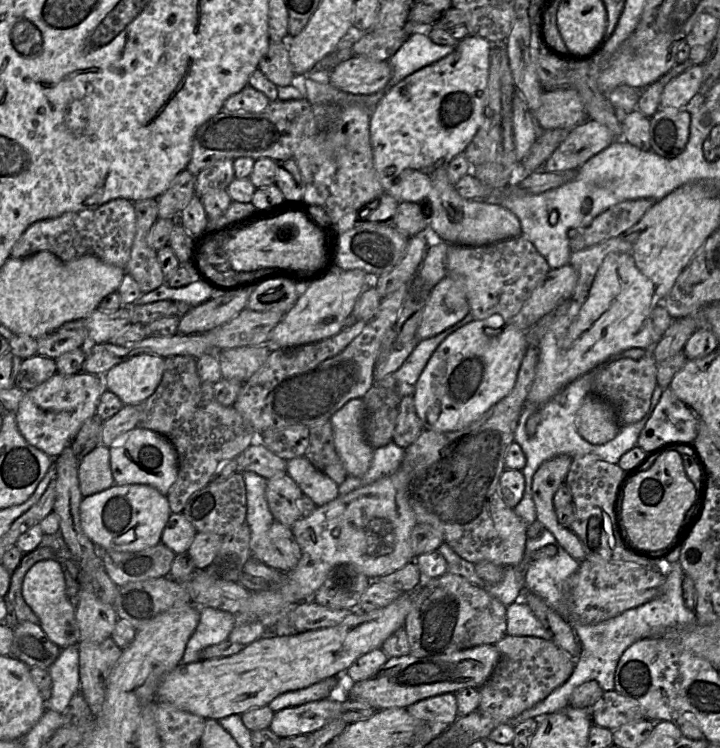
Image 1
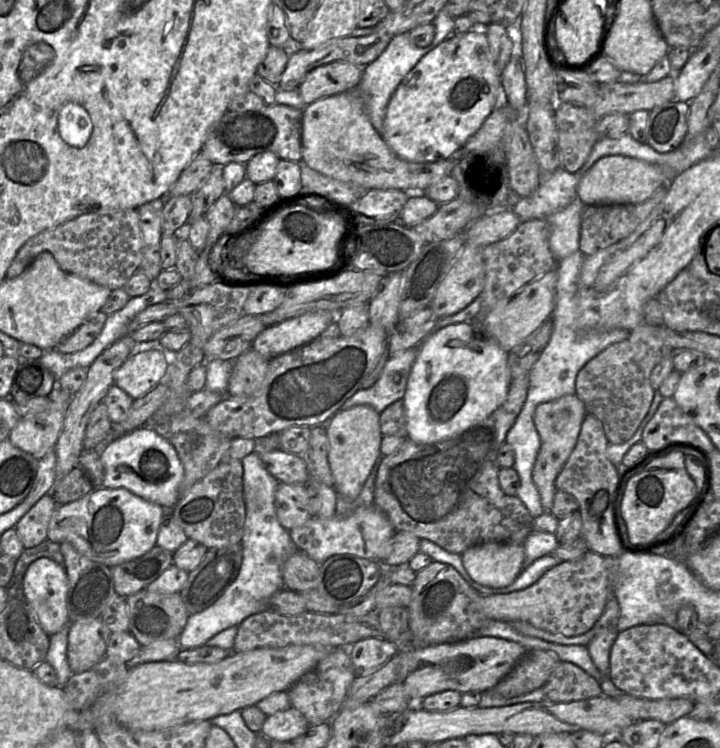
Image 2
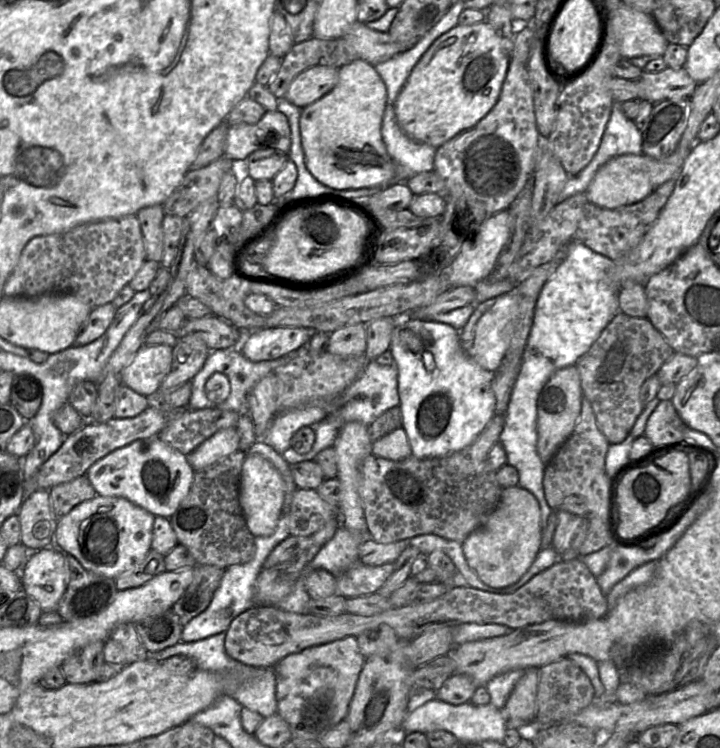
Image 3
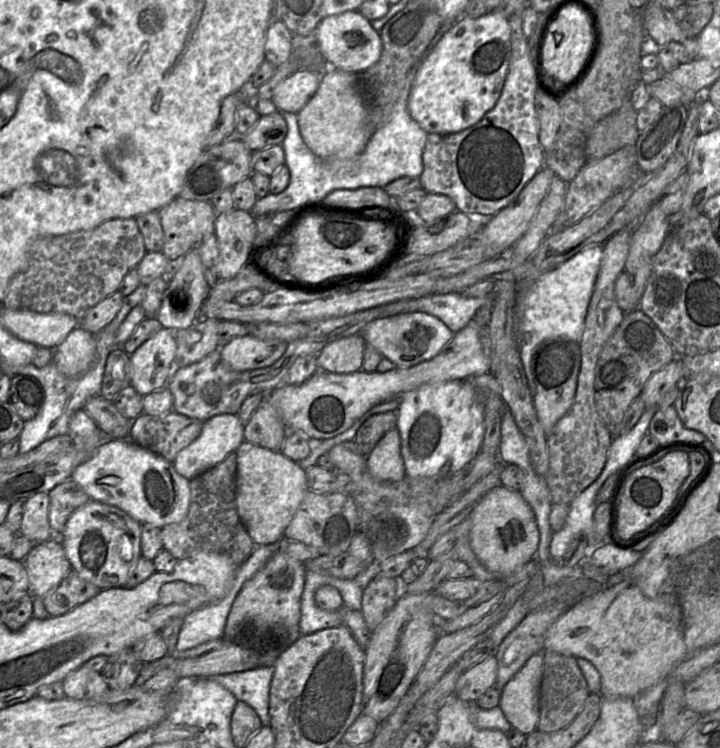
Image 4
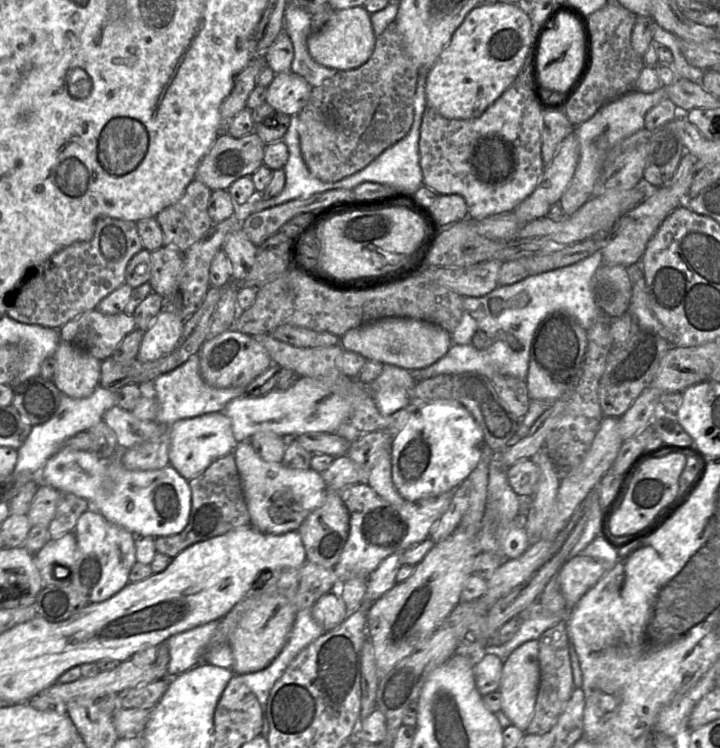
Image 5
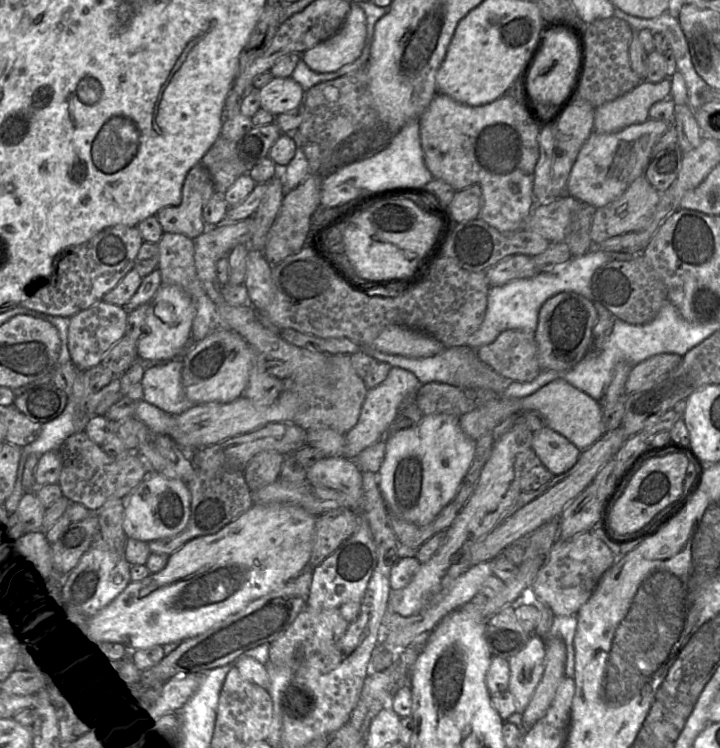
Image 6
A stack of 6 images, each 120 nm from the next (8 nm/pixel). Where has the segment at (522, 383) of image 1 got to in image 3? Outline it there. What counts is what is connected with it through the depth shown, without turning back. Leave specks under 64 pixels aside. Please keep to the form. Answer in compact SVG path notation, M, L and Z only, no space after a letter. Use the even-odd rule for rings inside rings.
M505 414L495 415L471 444L442 457L420 459L410 455L406 459L393 461L372 454L367 456L360 465L359 495L369 538L385 544L435 534L463 543L484 523L500 500L502 487L496 479L496 471L507 464L506 451L499 443L504 423Z

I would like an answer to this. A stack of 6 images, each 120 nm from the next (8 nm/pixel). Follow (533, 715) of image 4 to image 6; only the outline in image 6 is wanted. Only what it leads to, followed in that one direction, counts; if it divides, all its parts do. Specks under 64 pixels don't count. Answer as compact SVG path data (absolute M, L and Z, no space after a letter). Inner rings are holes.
M533 635L526 646L509 659L508 691L516 703L516 713L523 715L539 685L545 669L546 642Z

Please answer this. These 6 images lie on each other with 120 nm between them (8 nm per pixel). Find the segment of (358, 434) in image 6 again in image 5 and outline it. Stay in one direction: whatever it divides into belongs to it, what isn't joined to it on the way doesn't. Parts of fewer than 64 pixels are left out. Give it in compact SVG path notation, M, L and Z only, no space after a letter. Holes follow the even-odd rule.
M383 364L380 376L367 388L380 414L388 416L411 403L410 391L416 382L410 371Z

